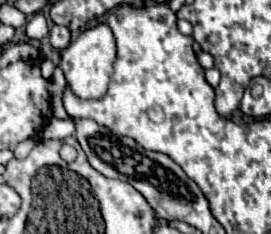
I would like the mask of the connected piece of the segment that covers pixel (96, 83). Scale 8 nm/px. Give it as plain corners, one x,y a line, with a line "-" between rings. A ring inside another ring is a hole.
98,23
86,31
82,31
64,51
60,67
66,75
70,89
82,99
98,99
106,93
108,81
112,77
112,65
116,59
116,45
114,35
106,23

